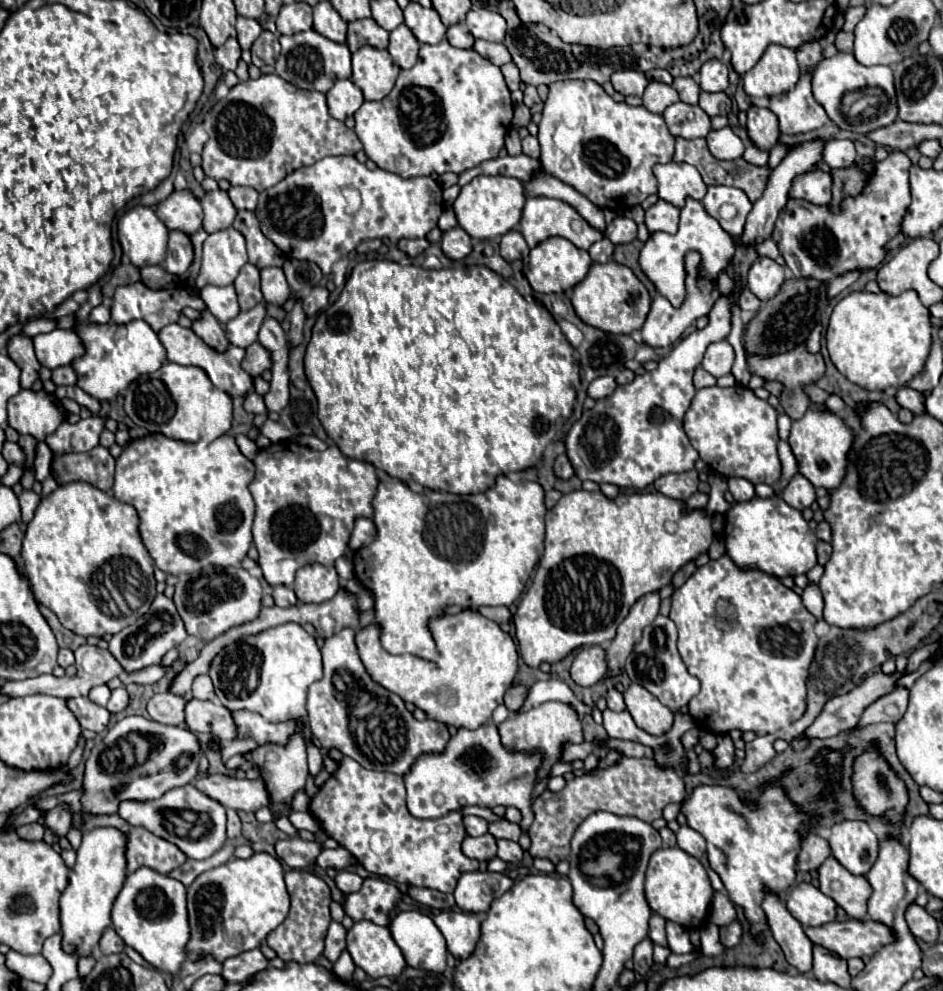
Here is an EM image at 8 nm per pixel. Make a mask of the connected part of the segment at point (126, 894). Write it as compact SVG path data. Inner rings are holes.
M139 867L135 873L125 877L125 883L113 903L111 911L113 927L125 945L133 947L145 961L157 971L175 975L185 961L183 947L187 945L187 909L185 909L185 887L183 883L159 875L149 867Z

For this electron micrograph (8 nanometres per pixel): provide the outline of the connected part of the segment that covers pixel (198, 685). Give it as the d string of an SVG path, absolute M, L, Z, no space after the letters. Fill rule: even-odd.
M199 675L193 681L193 697L195 699L207 699L207 701L217 701L217 695L213 691L213 683L209 675Z

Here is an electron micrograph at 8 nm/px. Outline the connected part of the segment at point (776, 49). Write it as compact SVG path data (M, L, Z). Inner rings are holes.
M769 45L759 63L741 79L749 97L773 97L783 91L791 91L799 75L801 71L795 51L783 45Z

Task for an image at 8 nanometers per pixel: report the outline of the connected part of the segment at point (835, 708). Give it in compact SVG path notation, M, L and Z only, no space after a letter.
M875 673L869 675L861 685L857 685L853 691L839 695L835 699L829 699L823 707L823 711L819 713L819 717L805 729L803 737L805 739L827 739L827 737L835 737L847 729L853 729L857 725L859 715L863 713L863 709L873 703L877 697L887 695L889 691L893 691L893 683L899 677L899 673L895 675L883 675L883 673Z

